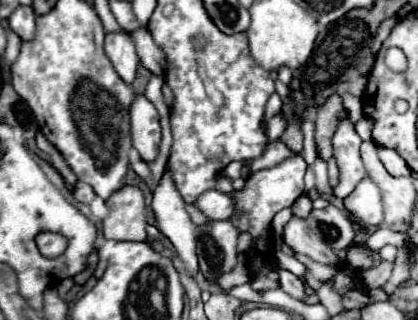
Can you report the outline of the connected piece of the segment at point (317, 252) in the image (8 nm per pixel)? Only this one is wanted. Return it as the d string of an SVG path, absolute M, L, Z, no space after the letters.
M294 216L286 224L284 242L296 254L304 254L304 256L312 258L314 262L320 262L320 264L332 266L332 268L344 268L344 260L338 258L336 252L322 238L316 238L316 234L312 234L312 230L308 230L308 222L302 218Z

